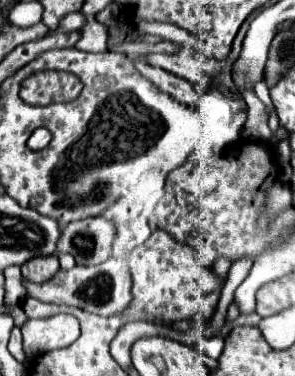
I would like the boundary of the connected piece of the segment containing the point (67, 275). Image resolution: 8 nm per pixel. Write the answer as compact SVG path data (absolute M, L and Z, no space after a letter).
M109 258L101 262L99 266L75 266L71 270L59 270L51 280L43 284L31 284L29 280L23 280L23 286L27 290L27 296L43 300L43 302L53 302L53 304L67 304L67 306L77 306L93 314L101 316L111 316L121 312L129 302L131 302L131 278L127 272L125 260Z

